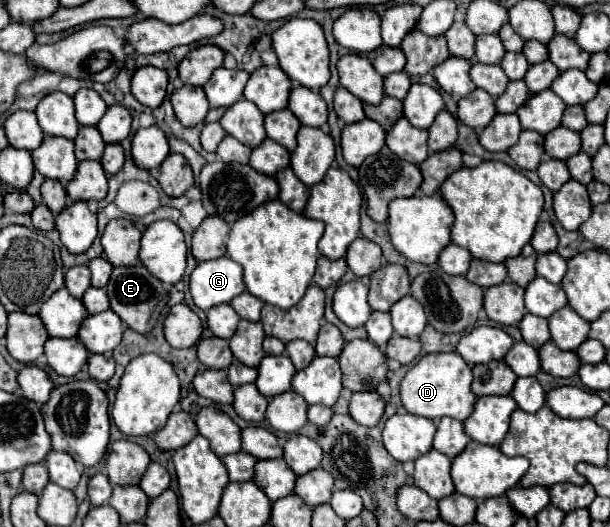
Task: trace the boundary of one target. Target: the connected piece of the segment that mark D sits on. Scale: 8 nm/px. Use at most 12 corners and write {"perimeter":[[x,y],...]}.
{"perimeter":[[458,352],[426,354],[402,380],[410,414],[466,420],[472,370]]}

